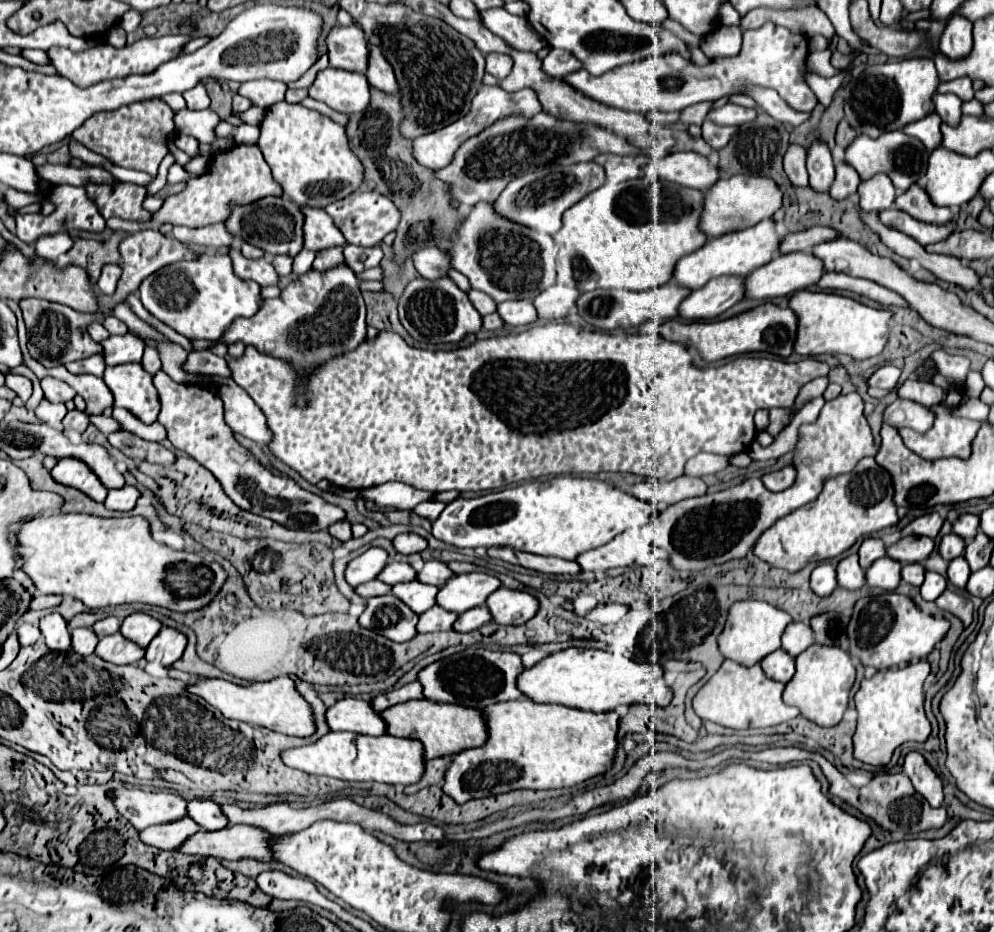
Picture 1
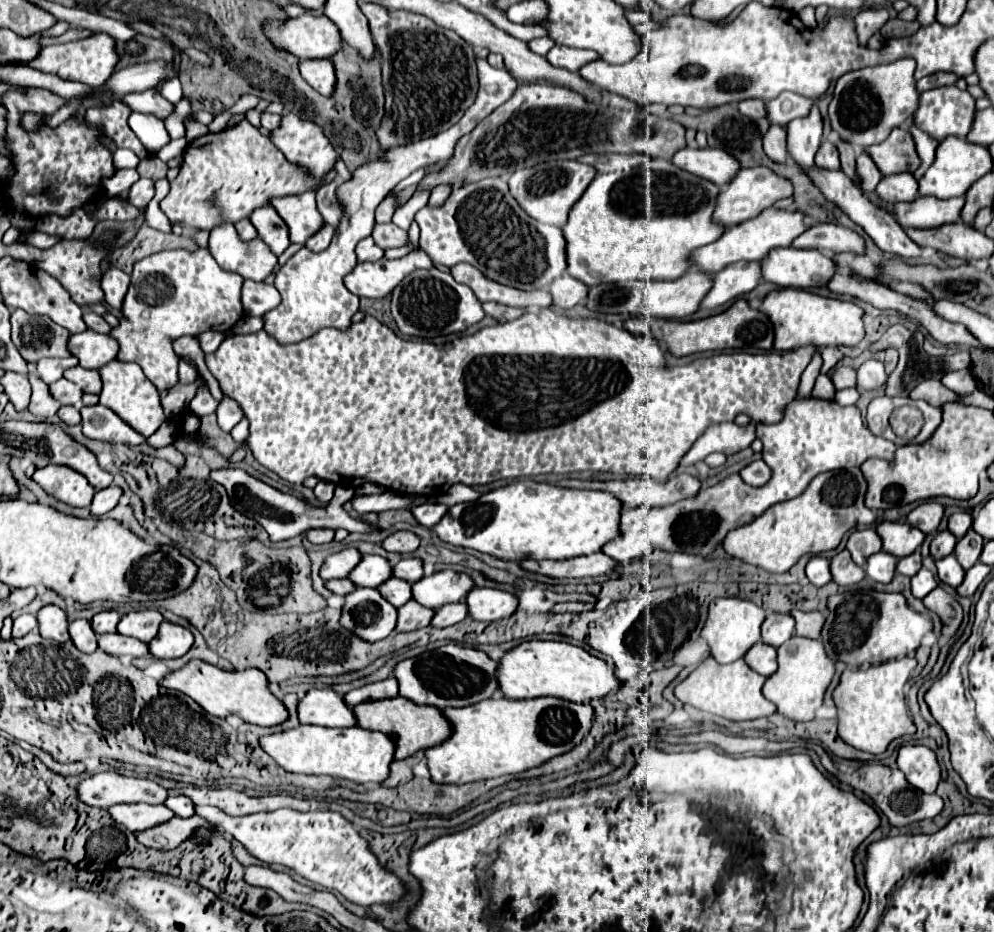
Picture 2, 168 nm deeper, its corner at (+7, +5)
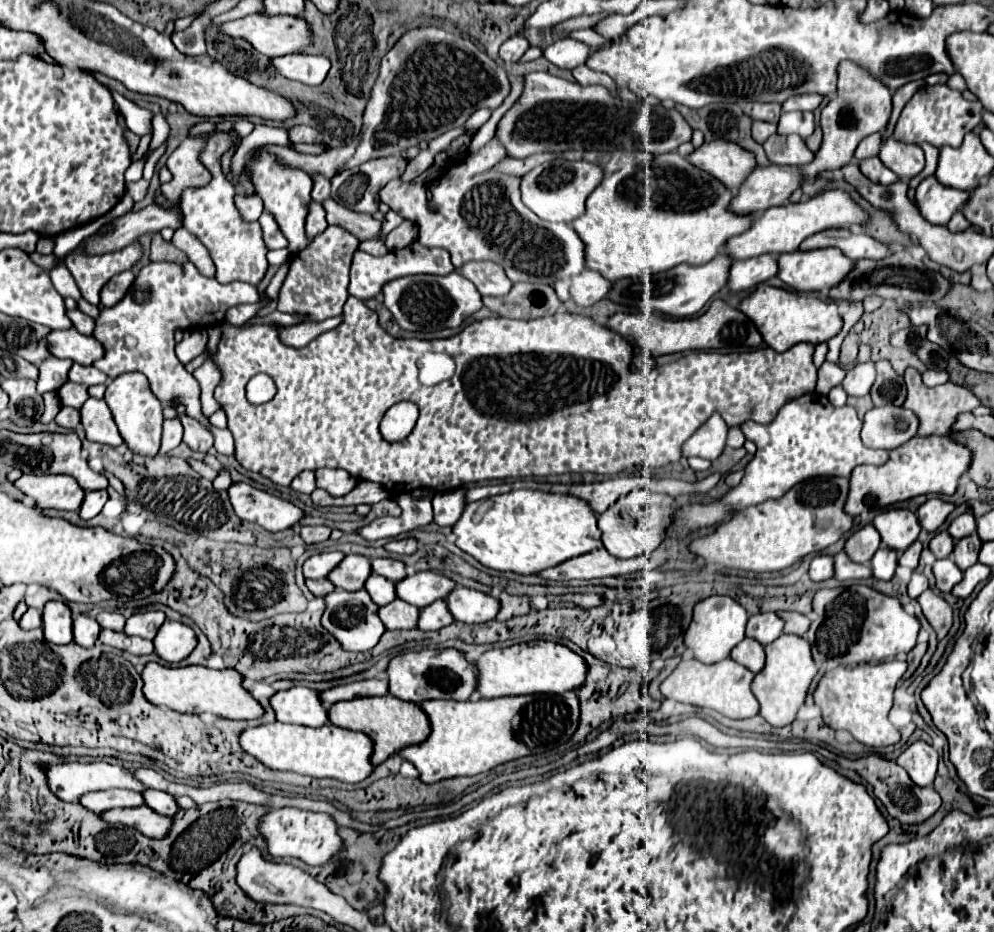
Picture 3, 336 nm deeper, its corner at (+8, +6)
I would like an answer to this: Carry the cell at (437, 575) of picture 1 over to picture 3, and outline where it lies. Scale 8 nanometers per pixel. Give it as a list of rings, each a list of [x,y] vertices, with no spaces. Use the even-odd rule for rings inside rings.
[[[373,558],[371,568],[373,574],[379,574],[391,582],[399,582],[405,578],[405,566],[393,558]]]

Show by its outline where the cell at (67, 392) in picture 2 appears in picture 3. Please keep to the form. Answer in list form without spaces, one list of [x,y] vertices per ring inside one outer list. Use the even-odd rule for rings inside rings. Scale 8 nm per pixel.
[[[67,382],[61,386],[59,390],[59,398],[63,406],[71,406],[71,408],[81,408],[85,404],[85,400],[89,398],[87,386],[85,384],[75,384],[75,382]]]

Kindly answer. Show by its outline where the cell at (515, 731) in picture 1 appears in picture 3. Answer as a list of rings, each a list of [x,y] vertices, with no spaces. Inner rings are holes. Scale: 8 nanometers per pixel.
[[[575,692],[529,694],[479,700],[425,700],[419,704],[429,718],[431,734],[425,742],[401,748],[399,756],[419,770],[425,784],[455,776],[475,776],[497,764],[529,754],[547,752],[565,744],[579,726],[579,700]]]

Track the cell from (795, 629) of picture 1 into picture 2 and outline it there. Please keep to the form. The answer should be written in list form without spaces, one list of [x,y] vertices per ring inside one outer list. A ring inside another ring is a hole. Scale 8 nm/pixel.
[[[768,613],[766,621],[762,623],[762,641],[772,647],[780,647],[790,637],[794,637],[794,627],[796,627],[796,621],[792,615]]]

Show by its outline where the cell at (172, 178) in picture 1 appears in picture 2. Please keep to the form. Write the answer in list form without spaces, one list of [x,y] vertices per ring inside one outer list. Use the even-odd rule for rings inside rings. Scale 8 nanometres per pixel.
[[[185,137],[177,140],[171,140],[168,145],[164,146],[160,151],[158,151],[156,156],[163,162],[167,163],[169,160],[180,155],[187,146],[188,142]]]

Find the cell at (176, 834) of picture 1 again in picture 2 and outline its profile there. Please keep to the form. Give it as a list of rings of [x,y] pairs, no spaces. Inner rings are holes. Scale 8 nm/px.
[[[112,805],[108,809],[112,819],[132,833],[152,829],[154,825],[162,825],[174,817],[172,809],[166,805]]]

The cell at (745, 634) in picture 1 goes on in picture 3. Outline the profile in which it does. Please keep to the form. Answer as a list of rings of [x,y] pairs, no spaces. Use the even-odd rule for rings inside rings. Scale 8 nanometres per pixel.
[[[709,596],[695,604],[693,620],[683,634],[683,644],[693,654],[693,658],[705,664],[713,664],[713,662],[725,660],[731,648],[737,646],[745,638],[745,624],[747,624],[747,612],[733,598]]]

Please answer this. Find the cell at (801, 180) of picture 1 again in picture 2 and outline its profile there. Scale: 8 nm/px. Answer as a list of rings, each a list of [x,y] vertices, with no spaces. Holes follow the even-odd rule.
[[[772,125],[764,137],[764,151],[776,163],[788,163],[786,151],[786,131],[780,125]]]

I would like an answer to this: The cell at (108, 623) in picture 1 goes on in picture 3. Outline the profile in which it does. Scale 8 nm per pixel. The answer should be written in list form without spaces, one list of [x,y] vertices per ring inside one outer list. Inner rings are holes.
[[[101,612],[101,614],[97,614],[97,622],[101,624],[101,628],[109,628],[109,630],[123,632],[125,616],[119,614],[119,612]]]

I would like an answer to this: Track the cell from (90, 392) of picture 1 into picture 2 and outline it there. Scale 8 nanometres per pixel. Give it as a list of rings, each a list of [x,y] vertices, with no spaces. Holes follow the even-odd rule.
[[[72,367],[64,373],[66,379],[70,379],[72,383],[76,383],[84,393],[94,393],[98,395],[102,389],[102,381],[96,369],[84,369],[84,367]]]

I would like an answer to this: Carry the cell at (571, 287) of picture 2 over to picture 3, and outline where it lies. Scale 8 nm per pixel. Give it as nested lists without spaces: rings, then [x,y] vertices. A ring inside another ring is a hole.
[[[583,270],[571,280],[571,298],[579,306],[593,306],[609,294],[611,286],[613,284],[595,270]]]

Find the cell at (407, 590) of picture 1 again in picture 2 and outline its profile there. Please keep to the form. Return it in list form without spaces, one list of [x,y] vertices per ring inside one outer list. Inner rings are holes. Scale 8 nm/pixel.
[[[392,577],[390,581],[384,581],[382,585],[378,585],[378,591],[394,605],[394,607],[402,607],[412,599],[412,585],[408,581],[400,581],[396,577]]]

